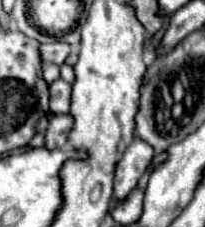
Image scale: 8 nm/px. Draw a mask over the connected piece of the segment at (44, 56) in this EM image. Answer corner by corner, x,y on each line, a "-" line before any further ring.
51,42
51,44
43,44
41,46
41,60
43,62
55,62
55,64
63,64
65,58
69,56
71,46
67,42

